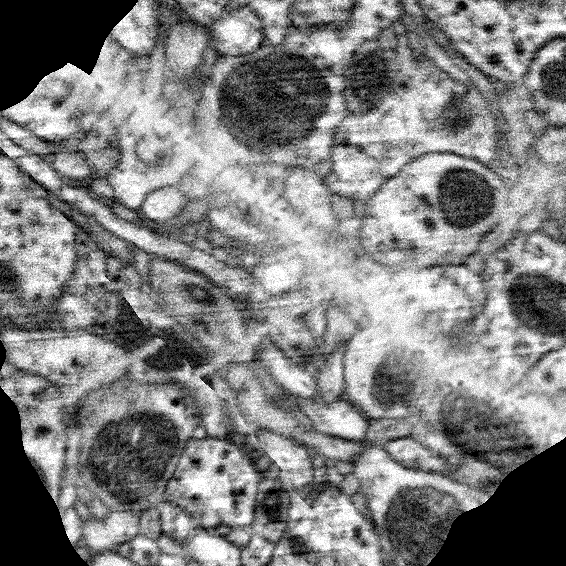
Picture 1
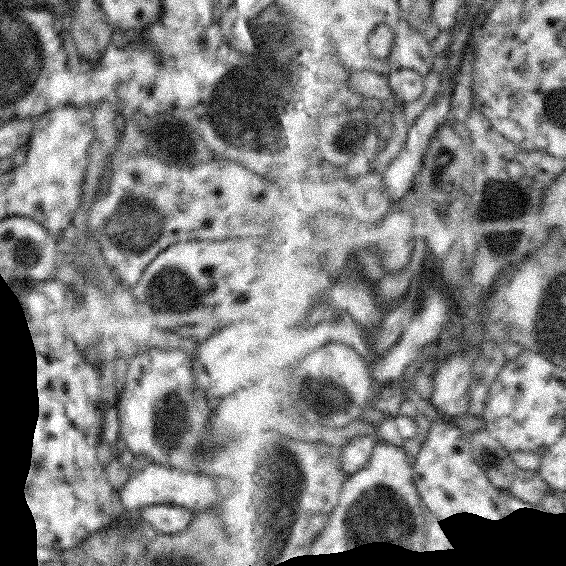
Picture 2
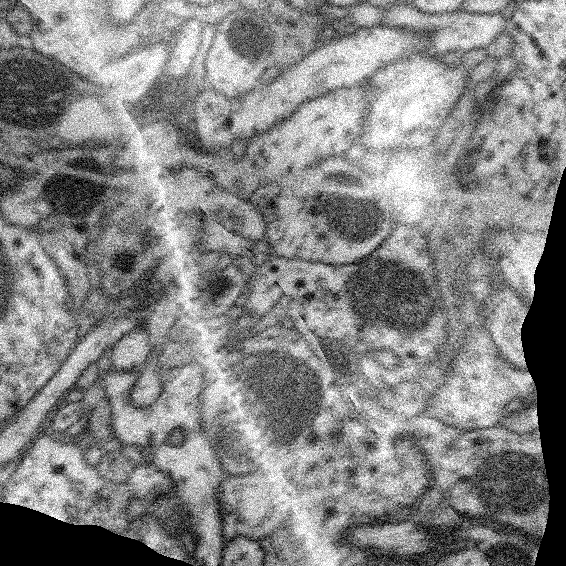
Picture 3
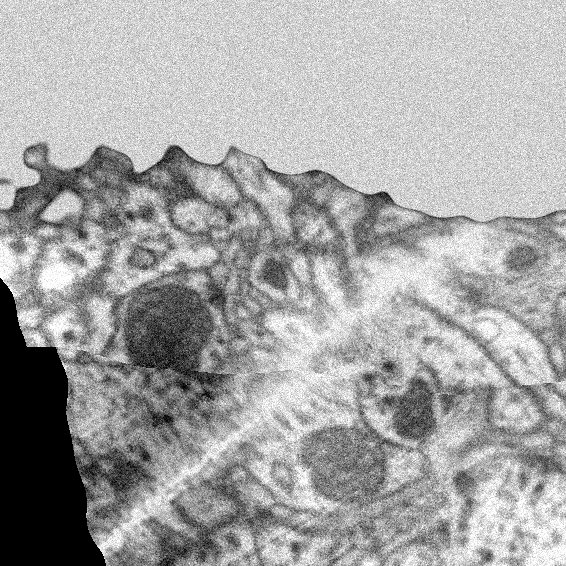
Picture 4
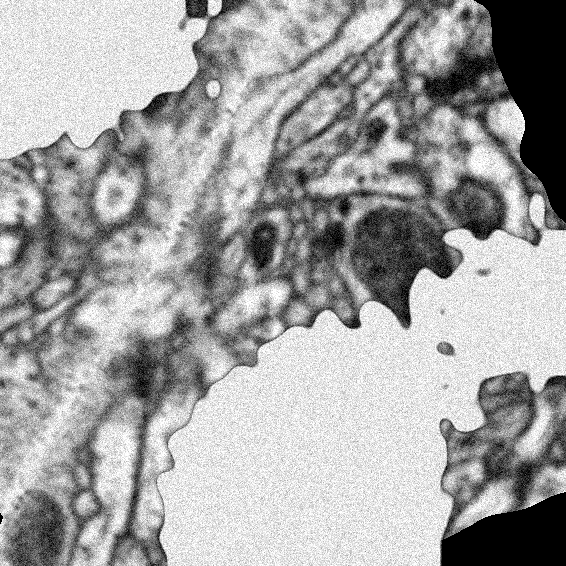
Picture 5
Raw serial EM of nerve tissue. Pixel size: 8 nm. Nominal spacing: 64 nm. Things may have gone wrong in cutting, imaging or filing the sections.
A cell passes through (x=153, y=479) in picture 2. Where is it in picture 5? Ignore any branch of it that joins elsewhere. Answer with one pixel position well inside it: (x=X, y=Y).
(x=132, y=560)

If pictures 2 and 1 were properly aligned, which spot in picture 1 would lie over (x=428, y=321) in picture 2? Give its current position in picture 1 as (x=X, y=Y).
(x=287, y=403)

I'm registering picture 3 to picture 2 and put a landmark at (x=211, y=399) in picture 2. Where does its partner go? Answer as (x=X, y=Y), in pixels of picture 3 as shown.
(x=343, y=96)

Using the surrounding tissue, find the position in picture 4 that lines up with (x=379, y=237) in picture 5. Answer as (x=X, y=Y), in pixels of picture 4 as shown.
(x=179, y=308)

